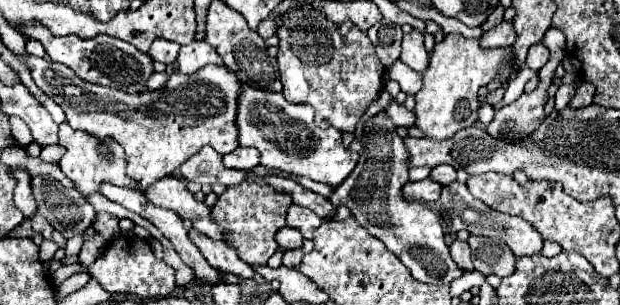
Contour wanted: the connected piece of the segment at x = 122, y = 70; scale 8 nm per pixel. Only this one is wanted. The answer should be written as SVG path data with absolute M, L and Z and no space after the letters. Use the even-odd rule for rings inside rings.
M31 22L29 26L19 26L21 34L27 40L39 40L47 52L47 56L53 62L65 64L67 68L71 68L79 78L93 82L93 84L107 84L111 88L119 88L123 92L129 94L139 94L143 90L147 90L147 78L153 74L153 66L151 66L151 56L141 54L139 50L135 50L135 46L111 38L111 36L95 36L89 40L83 40L75 34L71 36L53 36L47 26L43 26L41 22Z

